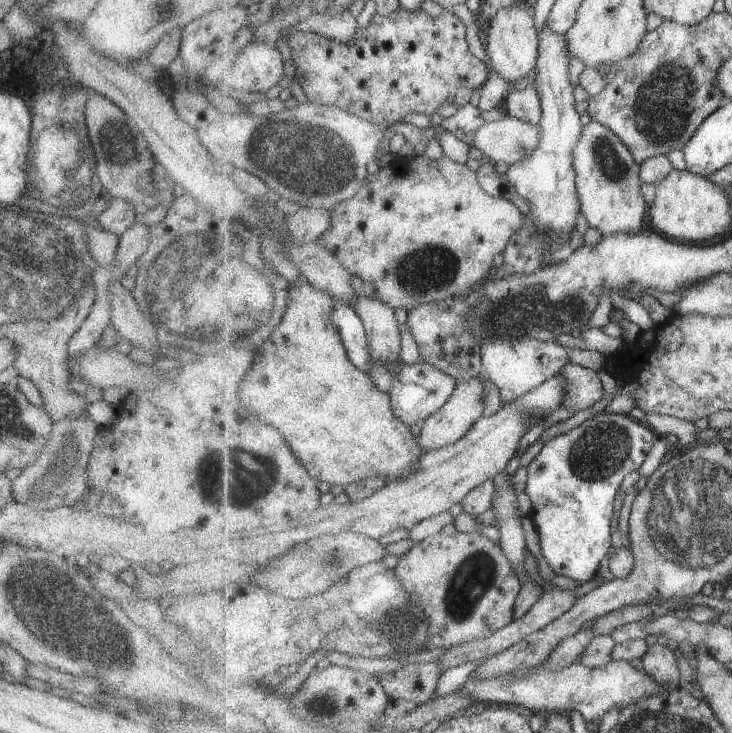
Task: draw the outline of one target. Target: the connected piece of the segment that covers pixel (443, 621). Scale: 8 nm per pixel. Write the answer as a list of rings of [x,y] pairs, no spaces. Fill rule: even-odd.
[[[464,533],[445,536],[435,534],[429,538],[416,542],[411,551],[404,554],[395,569],[396,574],[408,590],[410,599],[419,608],[422,608],[428,617],[429,636],[426,648],[439,650],[484,639],[495,634],[514,621],[513,610],[515,600],[521,590],[519,573],[510,563],[504,550],[498,542],[479,533]]]

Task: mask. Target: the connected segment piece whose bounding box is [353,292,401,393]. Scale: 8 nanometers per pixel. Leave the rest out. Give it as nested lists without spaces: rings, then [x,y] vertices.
[[[362,292],[353,308],[364,322],[369,339],[369,348],[376,362],[369,374],[382,391],[389,393],[396,377],[390,371],[390,364],[400,360],[399,352],[401,352],[401,332],[399,332],[399,322],[397,322],[397,316],[395,316],[395,309],[382,300],[373,298],[364,292]]]

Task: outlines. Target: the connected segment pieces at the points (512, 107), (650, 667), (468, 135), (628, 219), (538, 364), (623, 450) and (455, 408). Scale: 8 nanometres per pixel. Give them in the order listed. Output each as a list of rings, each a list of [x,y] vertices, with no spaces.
[[[533,84],[511,91],[502,107],[506,116],[517,117],[534,125],[540,124],[542,119],[541,95]]]
[[[651,643],[648,653],[641,658],[644,671],[652,676],[658,683],[664,685],[672,693],[674,690],[681,689],[681,674],[677,666],[677,656],[675,651],[667,646],[661,646],[658,643]]]
[[[469,102],[458,108],[452,117],[444,119],[441,127],[471,146],[474,144],[476,132],[486,123],[481,111],[479,107],[474,107]]]
[[[592,119],[582,130],[574,148],[574,165],[577,171],[577,190],[582,202],[581,213],[587,222],[600,228],[604,236],[615,233],[633,233],[644,229],[645,216],[650,206],[639,192],[640,163],[621,137],[602,122]]]
[[[486,339],[482,346],[482,359],[487,378],[491,379],[501,391],[504,404],[517,401],[525,394],[531,393],[540,384],[559,374],[569,363],[572,349],[564,347],[557,341],[540,341],[539,339]]]
[[[601,412],[547,441],[540,454],[527,465],[525,493],[531,500],[528,515],[539,534],[543,557],[555,574],[580,583],[589,582],[598,574],[603,558],[611,550],[611,520],[615,512],[613,504],[617,490],[621,488],[627,474],[643,466],[657,438],[659,436],[648,424],[637,422],[629,414]]]
[[[482,376],[470,378],[468,381],[458,384],[455,392],[449,397],[448,403],[423,421],[420,427],[421,434],[418,436],[421,446],[426,448],[426,452],[429,452],[463,438],[479,418],[483,417],[486,407],[485,398],[486,386],[482,381]]]

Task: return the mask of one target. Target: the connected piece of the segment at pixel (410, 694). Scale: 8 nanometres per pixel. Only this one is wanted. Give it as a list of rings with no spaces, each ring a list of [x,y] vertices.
[[[440,660],[430,663],[407,663],[392,673],[379,673],[379,679],[391,701],[397,698],[423,705],[434,696],[443,674]]]

